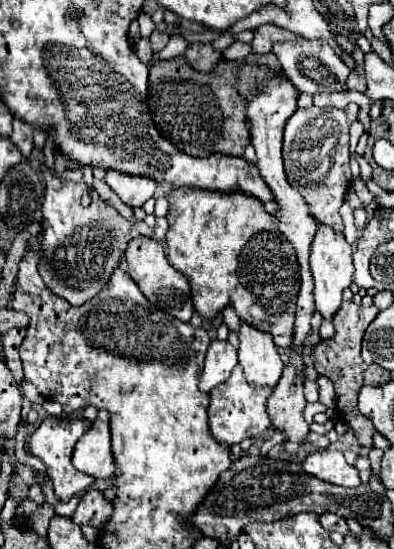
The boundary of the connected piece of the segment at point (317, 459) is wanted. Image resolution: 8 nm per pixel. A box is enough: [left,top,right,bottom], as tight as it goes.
[302,451,360,487]

